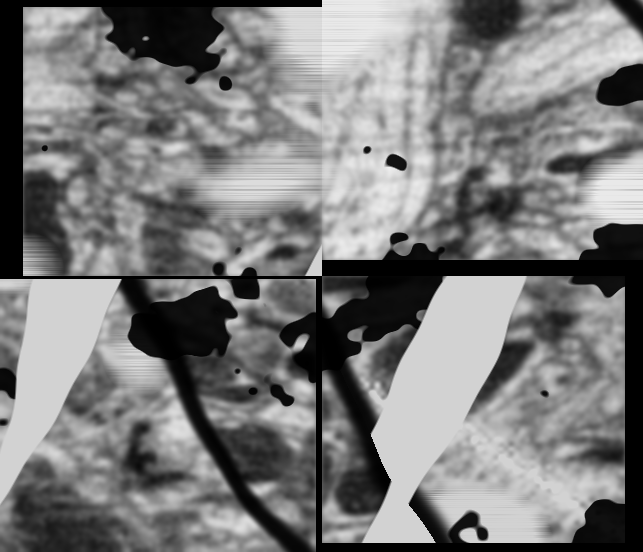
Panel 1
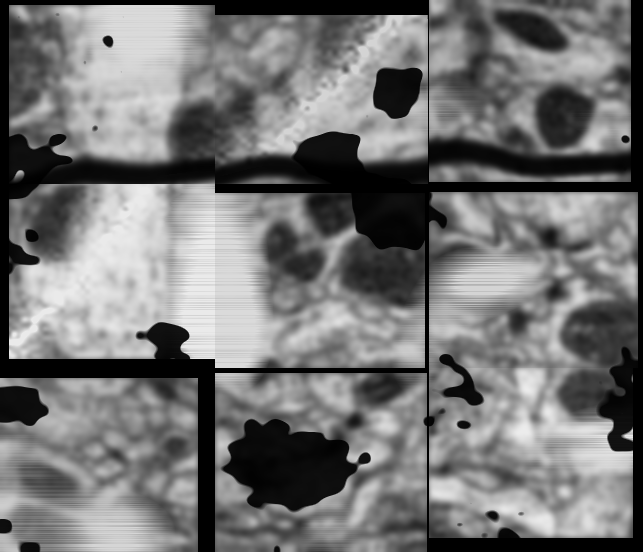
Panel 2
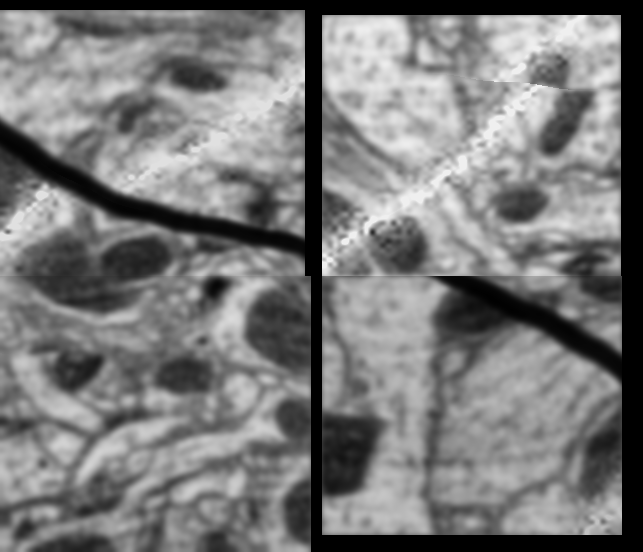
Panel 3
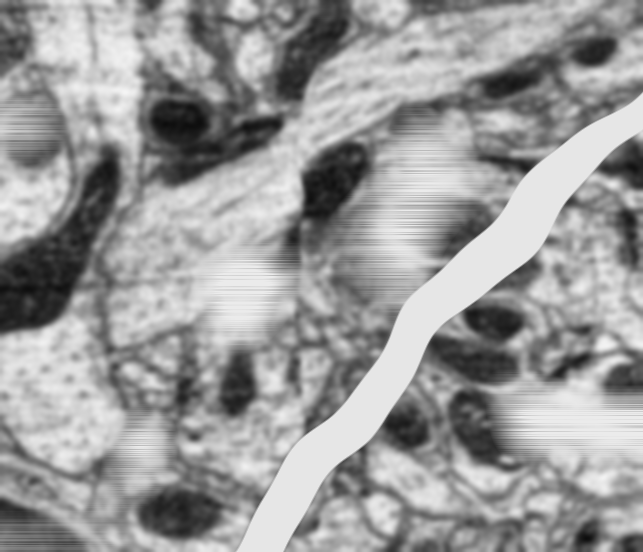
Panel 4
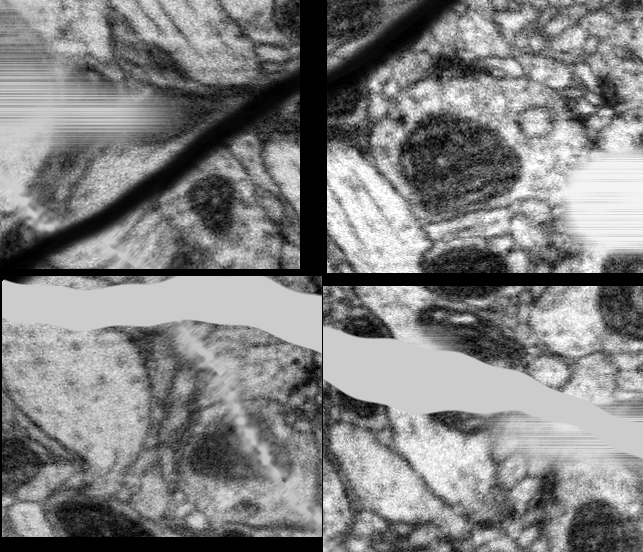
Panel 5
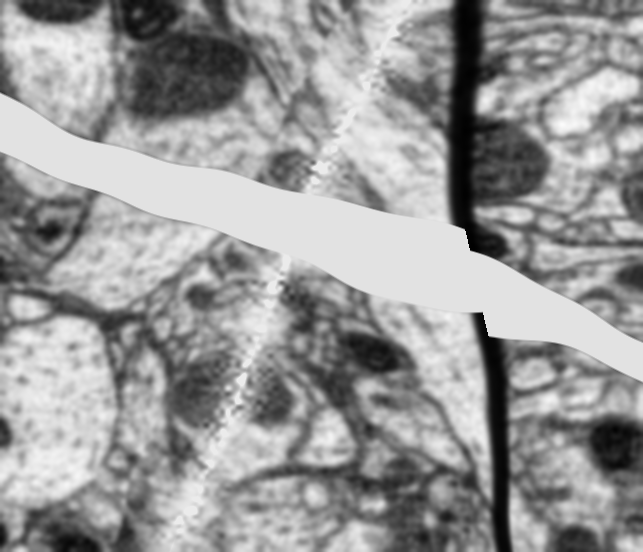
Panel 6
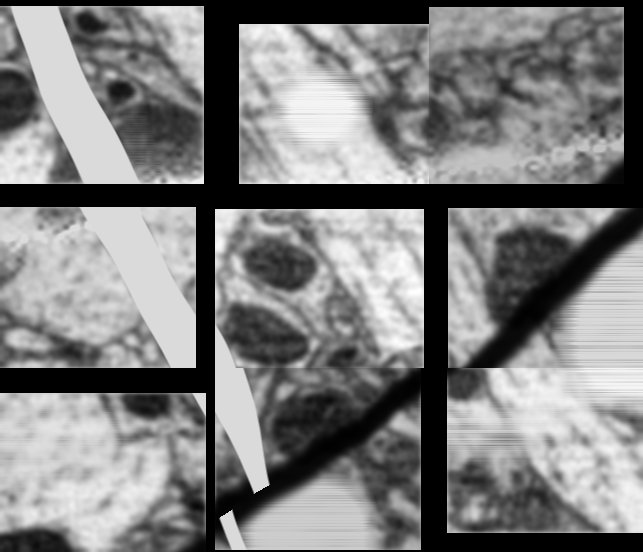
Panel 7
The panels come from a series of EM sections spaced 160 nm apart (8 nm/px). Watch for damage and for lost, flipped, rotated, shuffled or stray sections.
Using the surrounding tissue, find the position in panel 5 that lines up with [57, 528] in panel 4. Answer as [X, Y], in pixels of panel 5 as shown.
[111, 514]

